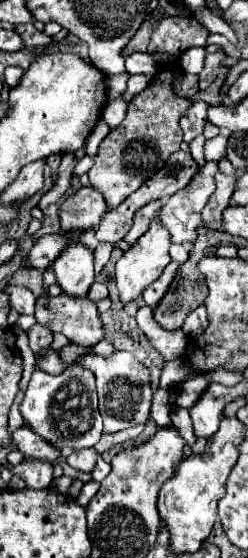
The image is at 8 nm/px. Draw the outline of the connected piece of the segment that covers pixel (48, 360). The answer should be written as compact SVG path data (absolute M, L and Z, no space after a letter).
M48 348L48 350L44 350L44 354L36 356L36 364L34 364L34 366L36 366L36 370L44 370L44 372L48 372L48 374L60 374L60 372L66 370L70 364L62 362L58 350Z

